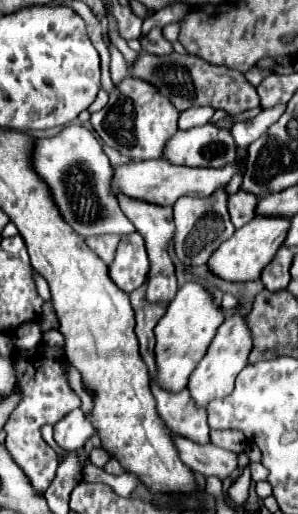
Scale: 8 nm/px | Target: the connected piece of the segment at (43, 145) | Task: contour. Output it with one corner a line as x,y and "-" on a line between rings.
67,124
57,136
35,140
31,150
31,168
47,184
61,218
83,238
103,234
131,234
135,226
123,214
111,186
113,168
105,156
95,132
83,124

